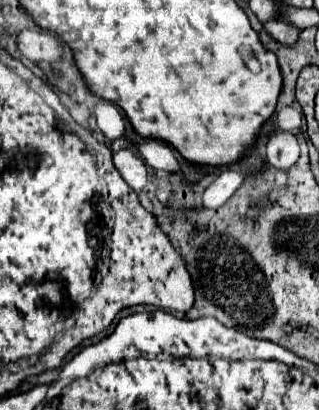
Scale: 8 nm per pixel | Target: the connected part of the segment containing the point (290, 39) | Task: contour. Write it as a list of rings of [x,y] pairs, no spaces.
[[[273,19],[265,25],[265,29],[281,43],[289,45],[289,43],[295,43],[297,41],[297,35],[299,35],[299,29],[291,27],[287,21],[279,21],[279,19]]]

